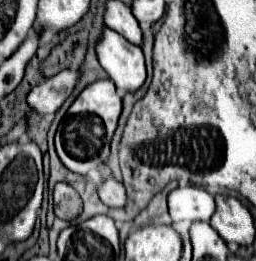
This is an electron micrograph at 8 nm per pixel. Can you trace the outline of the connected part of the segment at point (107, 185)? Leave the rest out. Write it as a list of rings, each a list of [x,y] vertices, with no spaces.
[[[105,178],[105,180],[97,186],[97,194],[99,194],[99,198],[101,198],[103,204],[115,206],[115,208],[125,206],[125,200],[127,200],[123,184],[117,182],[115,178]]]

